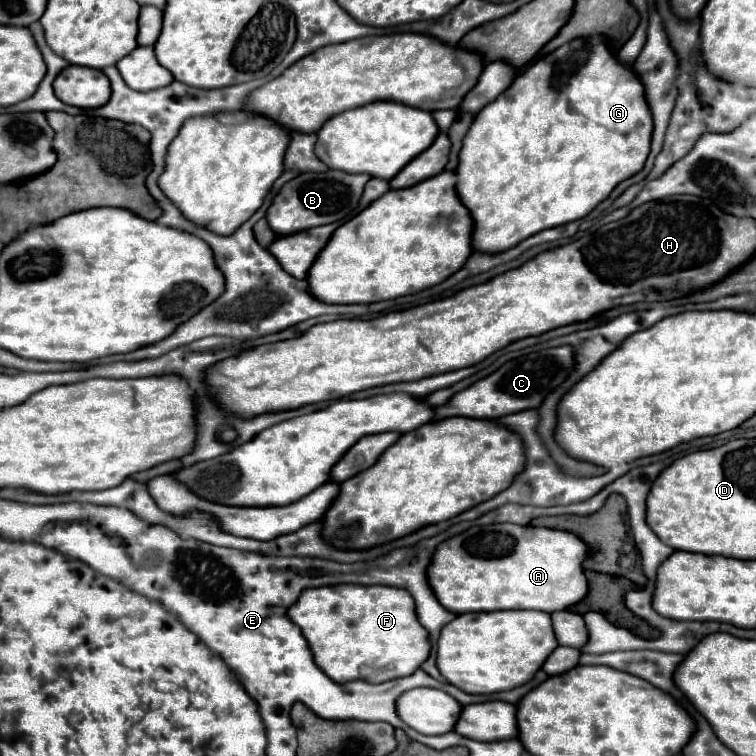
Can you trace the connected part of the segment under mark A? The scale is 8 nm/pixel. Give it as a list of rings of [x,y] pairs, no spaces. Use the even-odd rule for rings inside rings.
[[[495,523],[485,527],[471,527],[437,545],[427,569],[427,583],[435,593],[437,601],[457,615],[499,609],[537,609],[553,613],[555,609],[567,609],[585,597],[587,579],[581,567],[585,557],[587,545],[569,531],[533,525],[523,527],[513,523]]]

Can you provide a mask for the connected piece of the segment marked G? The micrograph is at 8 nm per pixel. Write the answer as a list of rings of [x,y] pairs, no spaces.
[[[589,35],[589,37],[573,39],[561,45],[559,49],[555,49],[553,53],[541,57],[539,61],[529,65],[521,75],[517,75],[517,79],[513,81],[509,89],[505,89],[495,101],[491,101],[489,105],[485,105],[483,111],[477,113],[469,133],[463,139],[463,147],[459,153],[459,165],[457,165],[457,191],[459,191],[463,205],[467,205],[475,221],[473,249],[483,251],[483,253],[501,253],[543,229],[559,227],[559,225],[565,225],[565,223],[571,223],[571,221],[577,221],[589,215],[603,199],[609,197],[609,193],[617,187],[617,183],[633,177],[635,173],[643,169],[645,159],[651,151],[651,135],[653,135],[653,115],[645,99],[645,87],[635,75],[633,67],[623,65],[617,59],[617,55],[611,53],[603,35]]]

